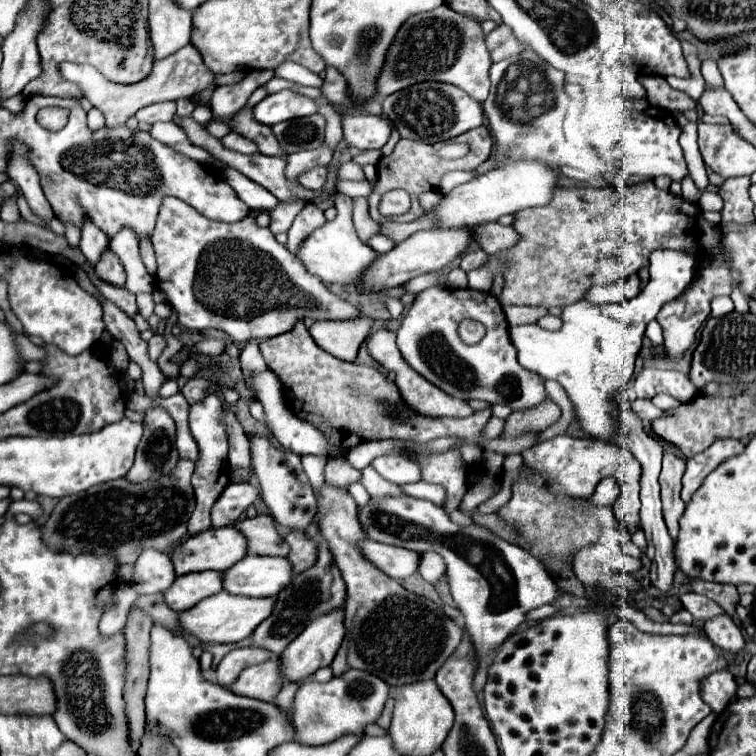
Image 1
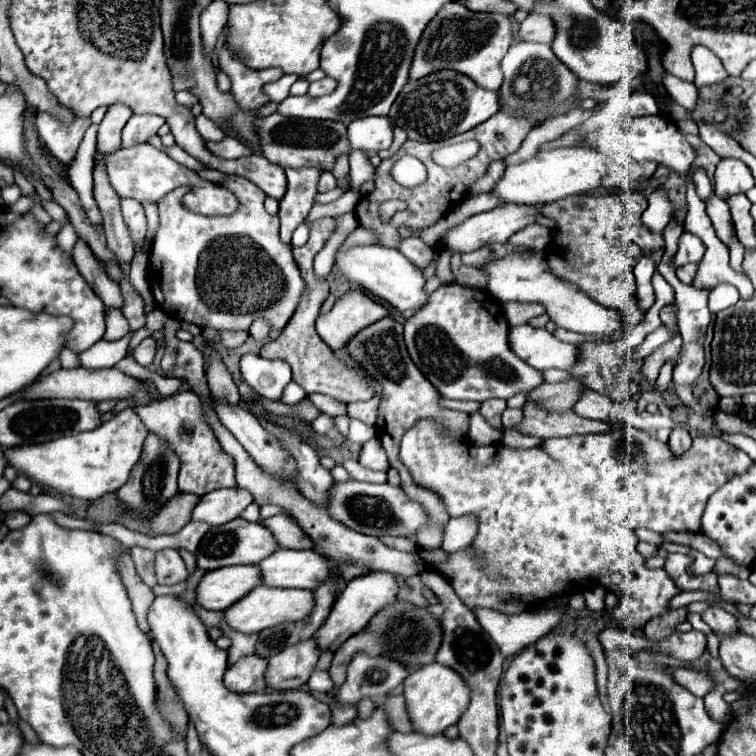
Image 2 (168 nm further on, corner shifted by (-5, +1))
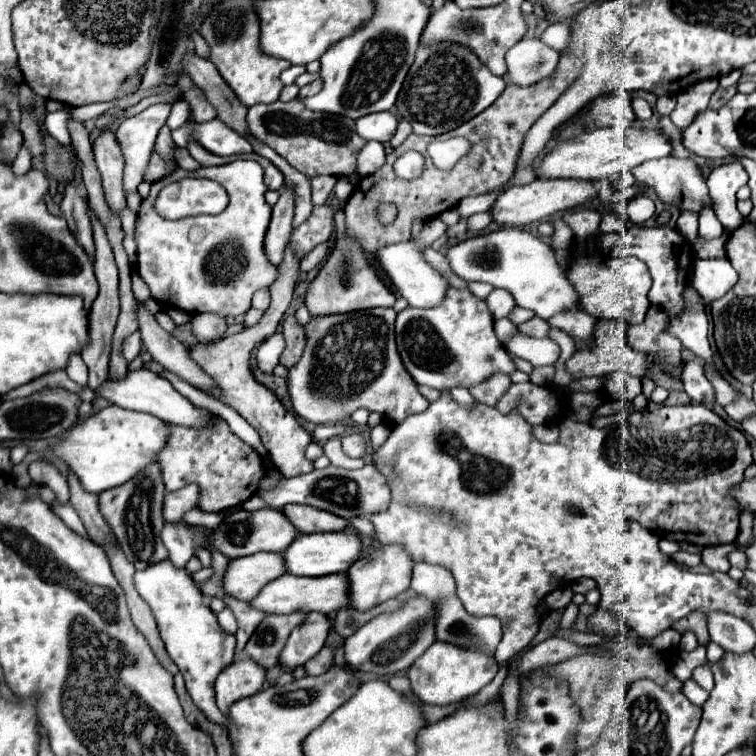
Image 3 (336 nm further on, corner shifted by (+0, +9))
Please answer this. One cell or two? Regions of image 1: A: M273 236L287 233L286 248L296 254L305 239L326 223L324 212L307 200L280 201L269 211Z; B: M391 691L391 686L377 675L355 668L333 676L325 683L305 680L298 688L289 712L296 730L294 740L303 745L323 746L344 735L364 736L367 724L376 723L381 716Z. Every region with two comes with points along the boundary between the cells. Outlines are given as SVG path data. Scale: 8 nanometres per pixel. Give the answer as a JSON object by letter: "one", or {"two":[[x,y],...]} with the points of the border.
{"A":{"two":[[307,201],[295,215],[287,233]]},"B":"one"}

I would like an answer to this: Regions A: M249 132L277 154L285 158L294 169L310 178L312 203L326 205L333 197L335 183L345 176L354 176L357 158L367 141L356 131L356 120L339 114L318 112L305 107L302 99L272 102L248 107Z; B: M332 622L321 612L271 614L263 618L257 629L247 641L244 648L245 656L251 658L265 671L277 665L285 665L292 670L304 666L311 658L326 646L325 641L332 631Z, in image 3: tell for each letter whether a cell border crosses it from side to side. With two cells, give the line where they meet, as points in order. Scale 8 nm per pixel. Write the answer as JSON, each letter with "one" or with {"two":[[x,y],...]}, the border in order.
{"A":{"two":[[310,179],[313,176],[323,174],[333,175],[337,179]]},"B":{"two":[[306,614],[304,619],[288,635],[279,655],[278,661],[280,663]]}}

